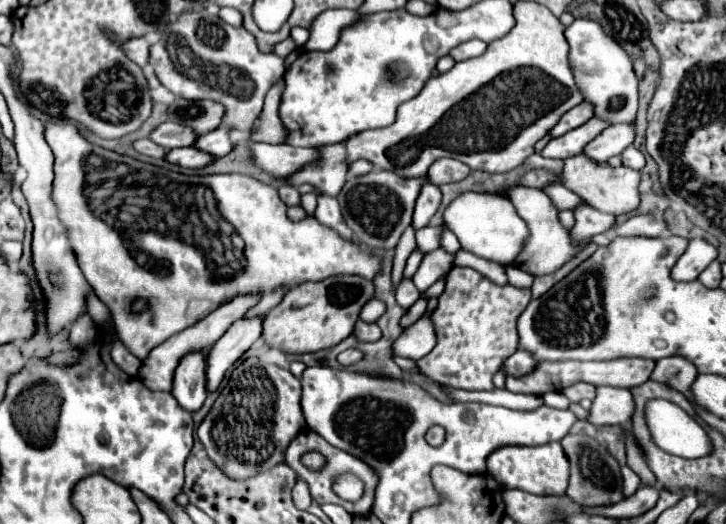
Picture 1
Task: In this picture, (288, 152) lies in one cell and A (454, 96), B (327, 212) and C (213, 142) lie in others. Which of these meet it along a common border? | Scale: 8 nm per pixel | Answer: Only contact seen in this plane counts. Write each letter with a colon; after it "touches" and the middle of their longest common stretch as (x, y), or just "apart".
A: touches (302, 170)
B: apart
C: apart

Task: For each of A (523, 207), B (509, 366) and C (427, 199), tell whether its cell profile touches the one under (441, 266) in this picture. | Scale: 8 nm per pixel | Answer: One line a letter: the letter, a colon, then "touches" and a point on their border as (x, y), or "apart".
A: apart
B: apart
C: apart

